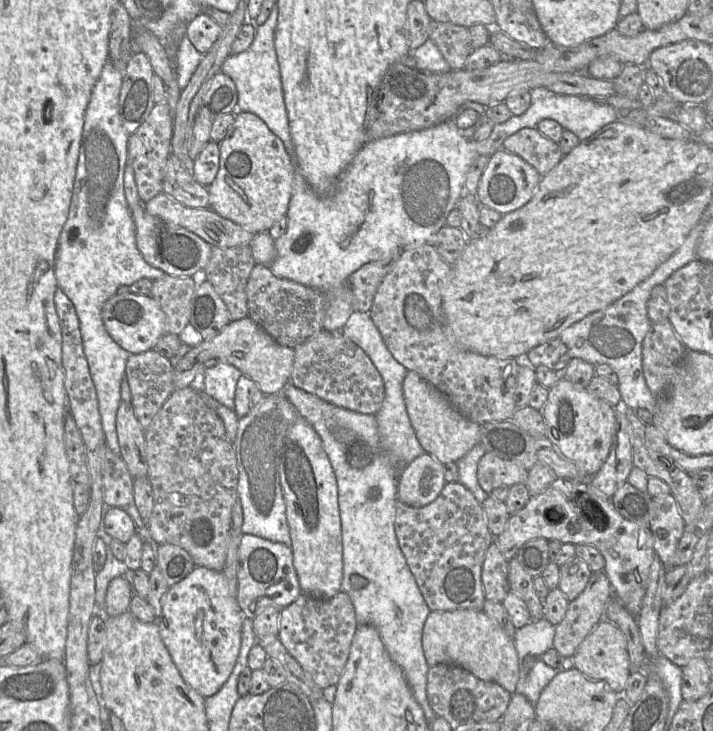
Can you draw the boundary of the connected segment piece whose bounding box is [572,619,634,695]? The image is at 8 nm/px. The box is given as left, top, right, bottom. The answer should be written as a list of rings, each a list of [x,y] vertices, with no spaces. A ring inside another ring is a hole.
[[[603,619],[583,640],[572,657],[573,666],[589,678],[605,682],[616,694],[623,695],[632,669],[627,642],[617,625]]]

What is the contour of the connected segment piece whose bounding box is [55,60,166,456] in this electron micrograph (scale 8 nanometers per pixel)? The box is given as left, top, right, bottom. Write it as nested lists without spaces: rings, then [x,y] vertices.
[[[108,60],[96,81],[85,112],[79,158],[68,218],[61,231],[55,261],[57,286],[72,301],[80,323],[83,349],[95,385],[107,447],[120,456],[116,417],[122,402],[121,383],[131,353],[108,334],[102,319],[105,302],[121,286],[139,279],[152,281],[166,273],[148,264],[136,244],[136,227],[125,197],[124,171],[128,140],[118,110],[124,74]]]

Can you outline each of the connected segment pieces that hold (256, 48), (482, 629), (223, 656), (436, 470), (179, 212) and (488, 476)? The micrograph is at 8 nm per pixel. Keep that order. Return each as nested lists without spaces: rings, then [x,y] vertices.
[[[277,4],[273,7],[268,19],[262,25],[255,25],[255,36],[250,47],[232,55],[224,61],[221,70],[235,83],[238,101],[232,111],[234,116],[241,112],[251,112],[259,116],[293,154],[294,146],[291,138],[287,110],[284,102],[280,68],[274,46],[274,35],[278,20]]]
[[[431,611],[423,627],[422,648],[429,666],[455,664],[481,680],[499,684],[511,694],[516,691],[520,669],[514,641],[483,611]]]
[[[195,566],[195,568],[186,576],[184,579],[178,583],[171,586],[167,592],[163,595],[161,599],[162,613],[161,616],[157,619],[157,624],[160,630],[161,639],[166,646],[176,668],[178,669],[180,675],[184,681],[195,691],[197,691],[203,697],[209,697],[214,695],[219,691],[219,689],[226,682],[230,676],[233,667],[237,661],[240,645],[241,645],[241,629],[242,623],[245,619],[238,603],[236,596],[231,594],[231,587],[229,587],[229,582],[223,573],[223,571],[214,571],[205,567]]]
[[[424,453],[399,472],[397,498],[411,507],[423,507],[433,502],[444,485],[444,464]]]
[[[164,192],[157,194],[144,204],[147,213],[161,217],[175,225],[184,227],[194,232],[213,247],[230,248],[241,245],[249,245],[253,239],[253,233],[245,230],[239,224],[220,216],[211,208],[191,208],[174,200]]]
[[[486,452],[478,462],[477,479],[481,488],[490,494],[500,486],[511,487],[517,483],[525,484],[528,472],[519,465]]]

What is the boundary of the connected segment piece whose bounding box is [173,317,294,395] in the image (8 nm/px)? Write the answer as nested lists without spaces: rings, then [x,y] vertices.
[[[250,317],[230,322],[220,334],[203,340],[189,351],[174,366],[174,389],[189,387],[197,371],[210,359],[218,359],[238,368],[252,379],[264,395],[282,393],[291,376],[294,349],[276,342]]]

